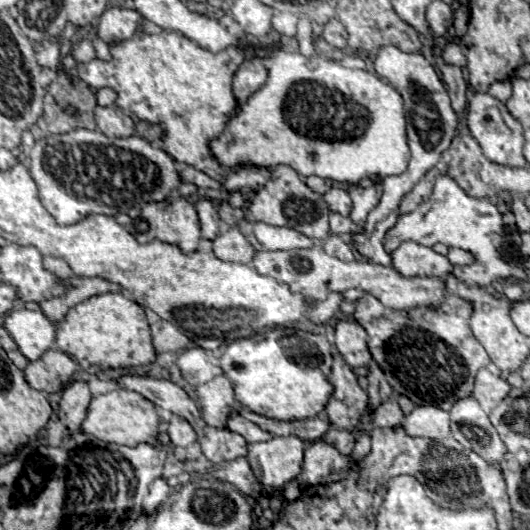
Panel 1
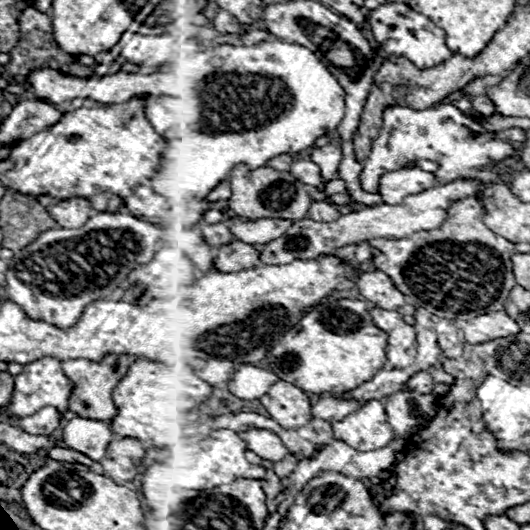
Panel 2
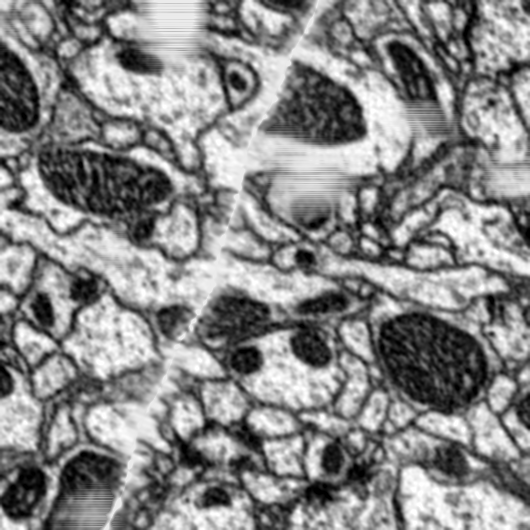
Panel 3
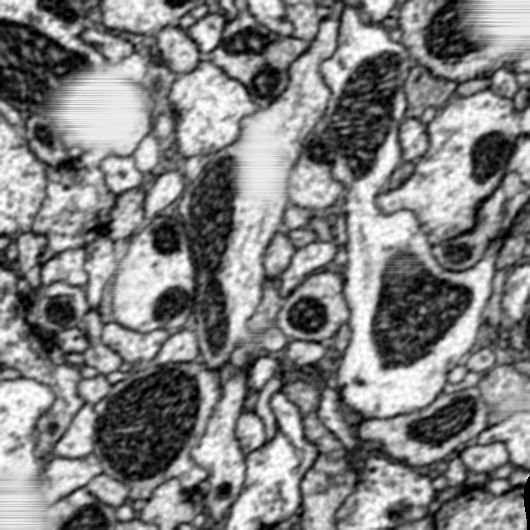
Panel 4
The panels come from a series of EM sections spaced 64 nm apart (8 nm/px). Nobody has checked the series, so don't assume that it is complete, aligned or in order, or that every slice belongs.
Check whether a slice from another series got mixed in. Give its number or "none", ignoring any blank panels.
none

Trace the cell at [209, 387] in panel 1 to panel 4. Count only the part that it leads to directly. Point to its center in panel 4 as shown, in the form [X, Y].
[128, 212]

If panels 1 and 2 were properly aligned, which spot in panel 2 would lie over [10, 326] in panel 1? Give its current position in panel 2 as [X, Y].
[65, 440]

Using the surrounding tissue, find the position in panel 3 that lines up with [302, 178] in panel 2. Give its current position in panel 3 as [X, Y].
[336, 203]

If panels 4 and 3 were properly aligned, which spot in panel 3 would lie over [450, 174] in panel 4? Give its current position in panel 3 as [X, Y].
[157, 94]

